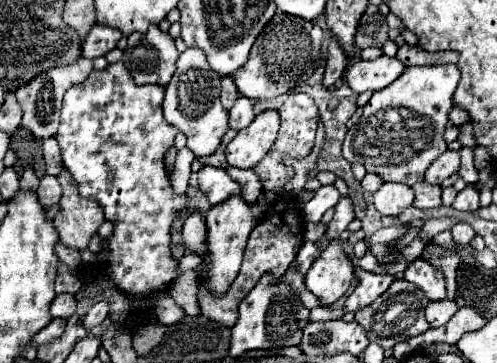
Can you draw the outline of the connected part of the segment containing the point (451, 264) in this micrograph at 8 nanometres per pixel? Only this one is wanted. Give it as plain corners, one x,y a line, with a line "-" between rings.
451,254
445,258
436,256
423,258
443,272
446,281
447,298
455,300
458,287
456,270
461,263
460,257
457,254

